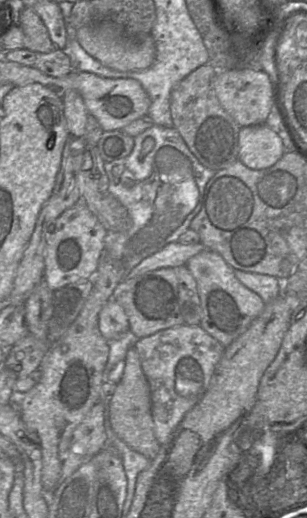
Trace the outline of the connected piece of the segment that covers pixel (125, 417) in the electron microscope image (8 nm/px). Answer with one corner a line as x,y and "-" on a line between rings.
134,347
128,349
124,359
121,379
108,400
107,418
116,436
132,450
152,460
157,455
160,444
154,436
154,423
151,415
151,399
148,381
142,371
138,354

